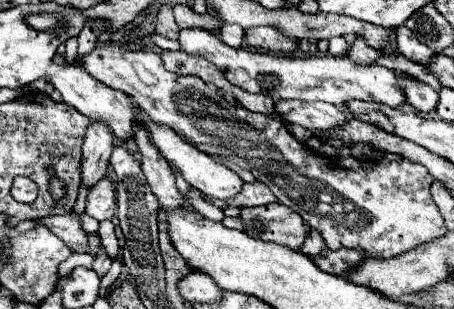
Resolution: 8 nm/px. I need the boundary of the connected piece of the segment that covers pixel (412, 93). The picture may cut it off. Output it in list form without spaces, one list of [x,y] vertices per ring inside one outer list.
[[[402,72],[402,76],[398,78],[398,84],[400,84],[400,90],[404,92],[406,100],[422,112],[430,112],[438,104],[438,92],[434,92],[428,84],[412,78],[410,74]]]

